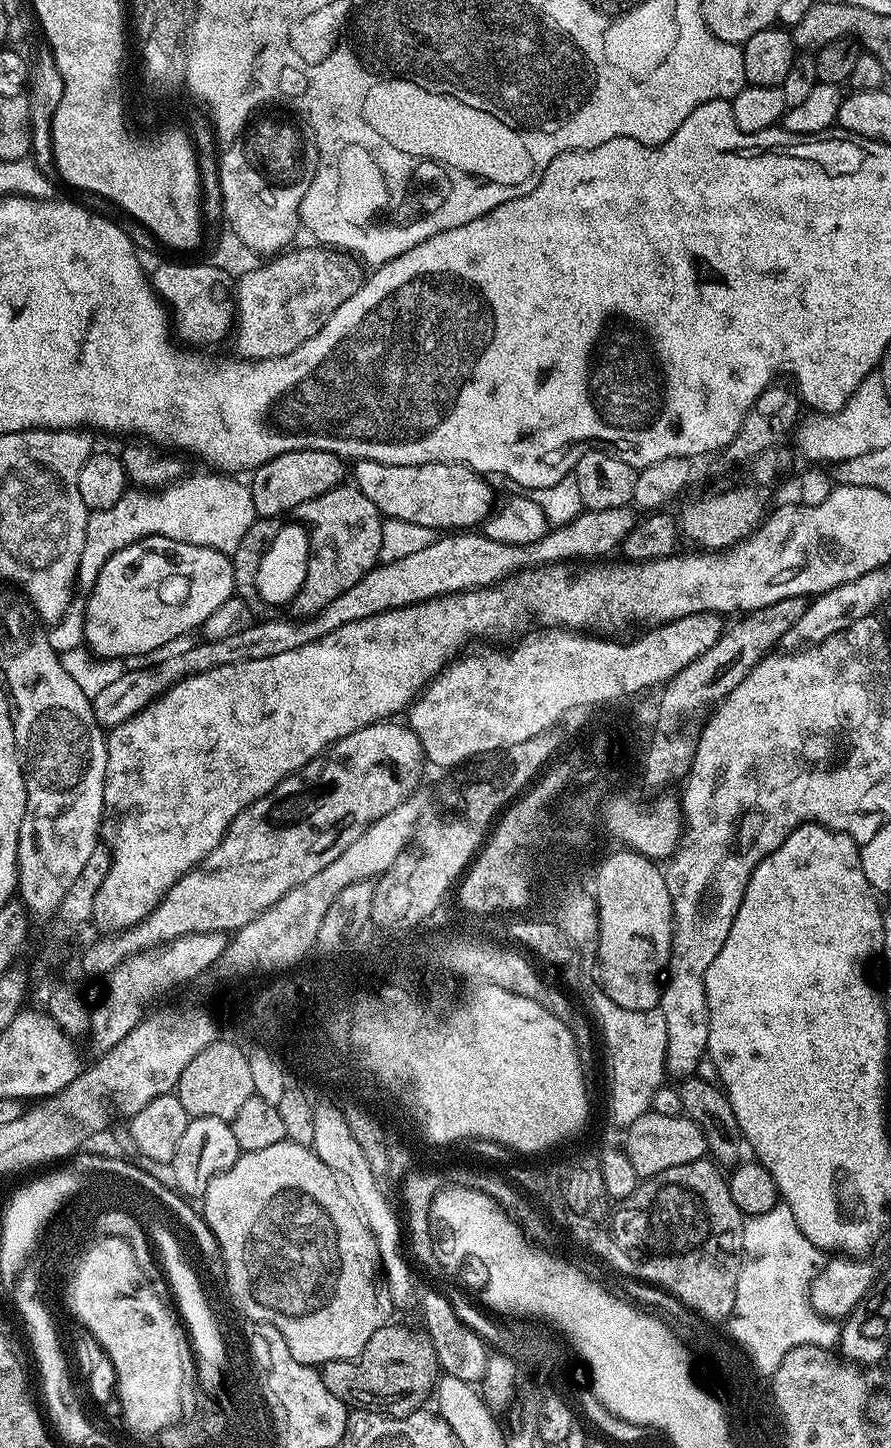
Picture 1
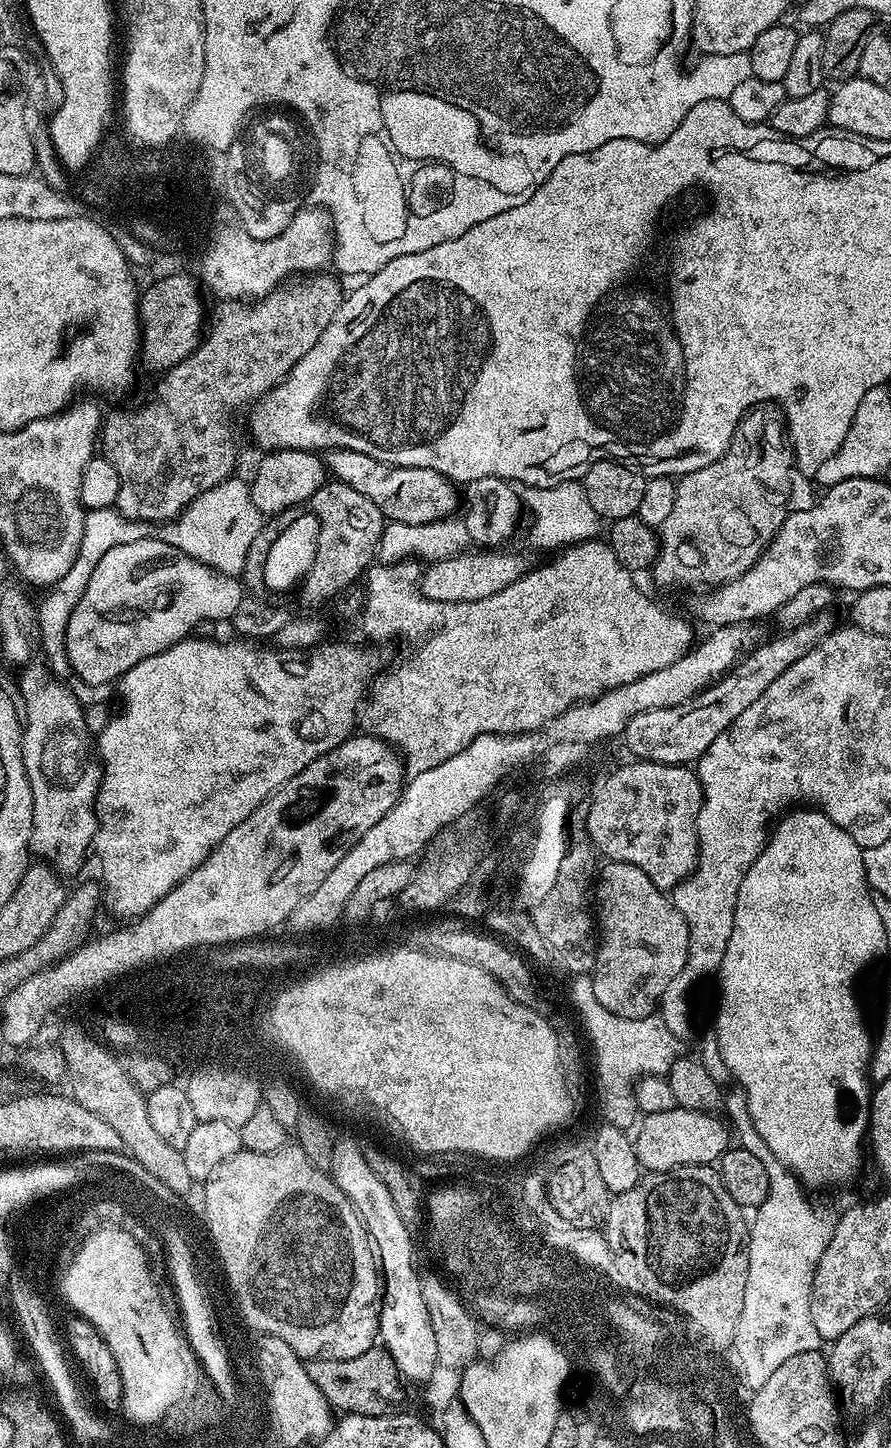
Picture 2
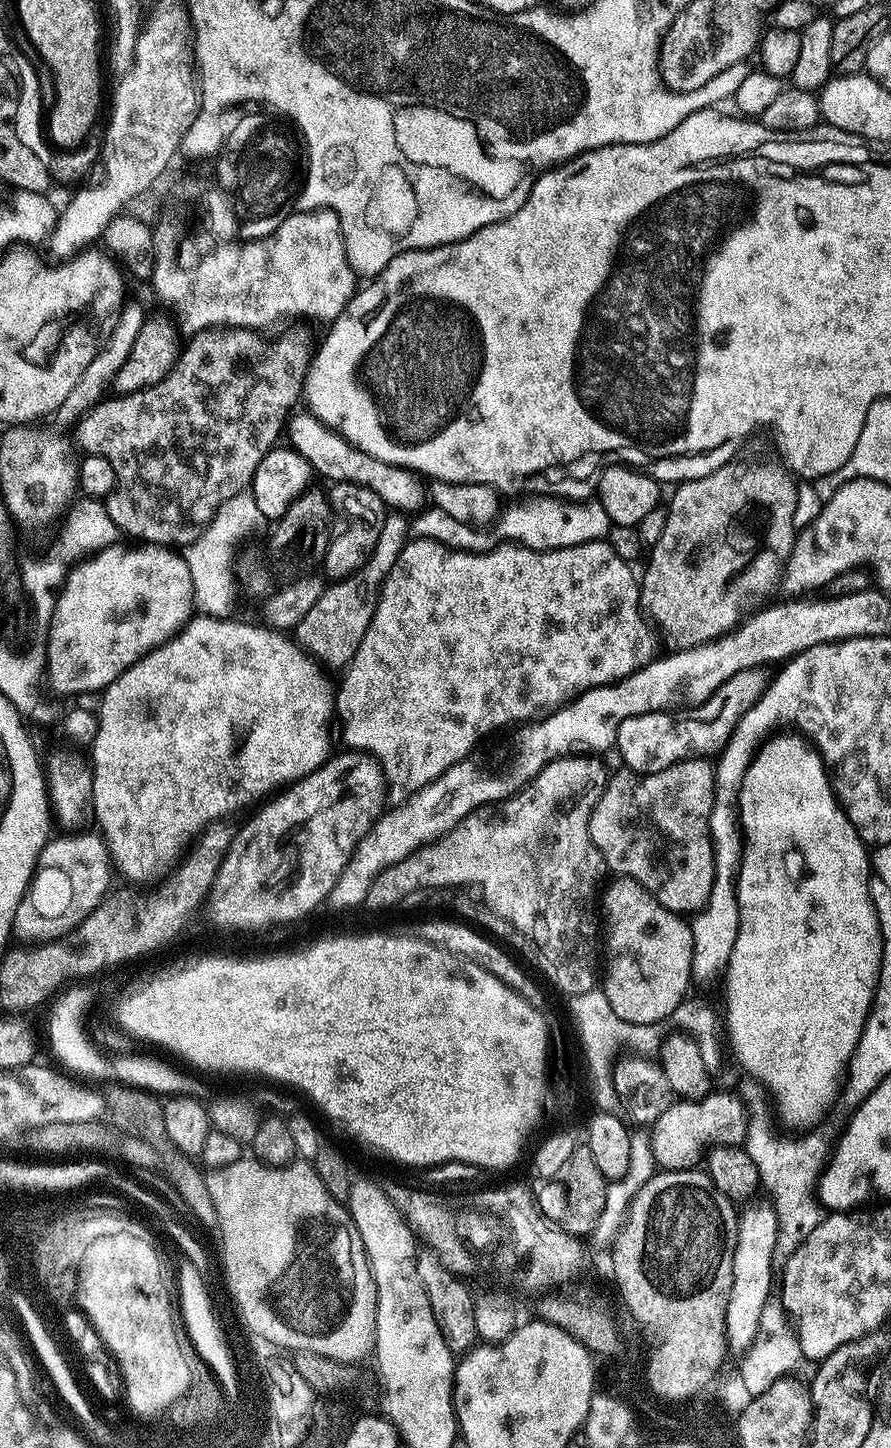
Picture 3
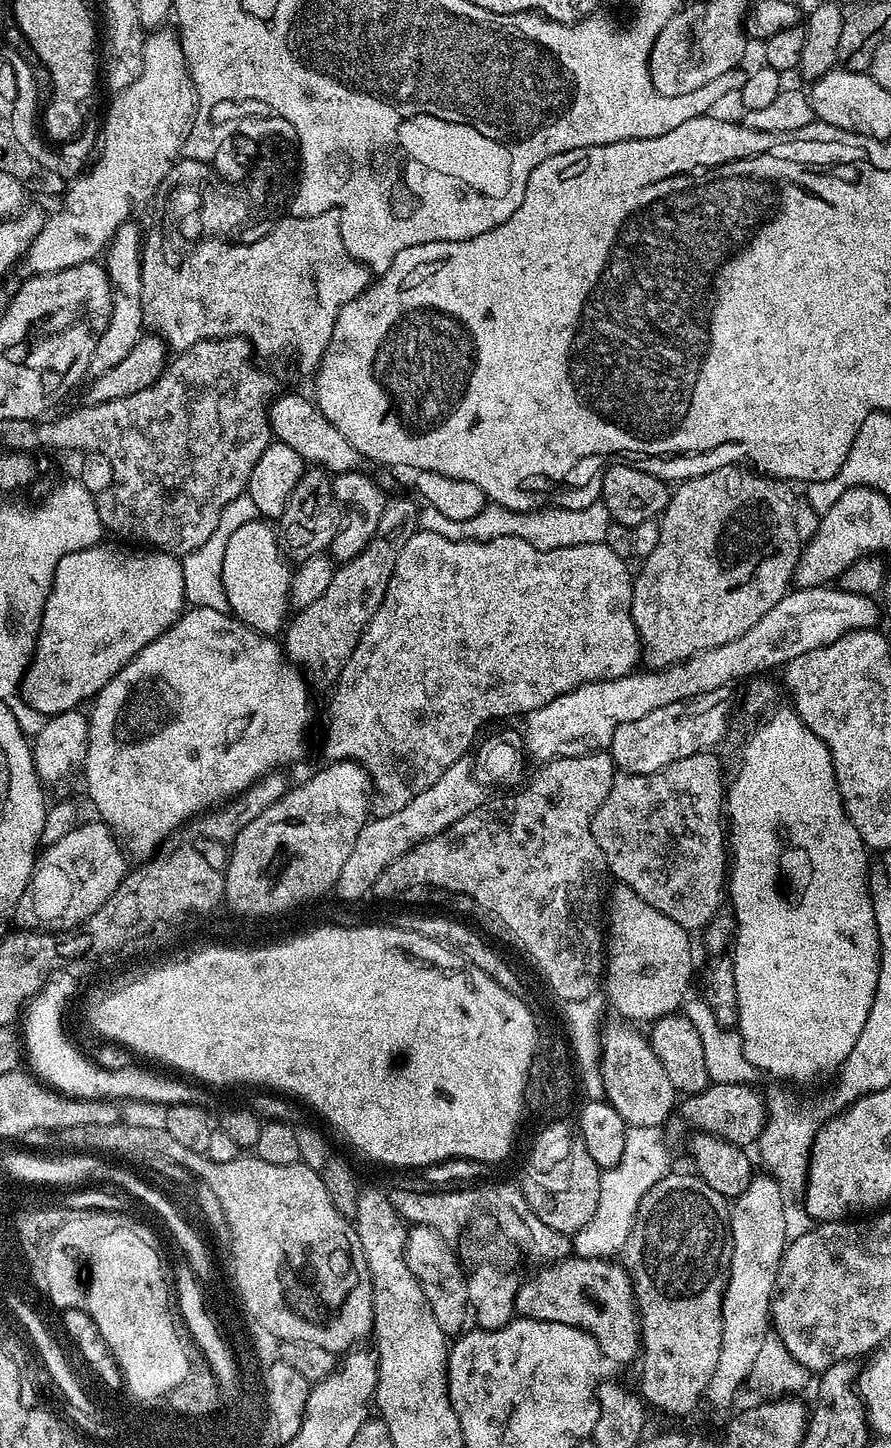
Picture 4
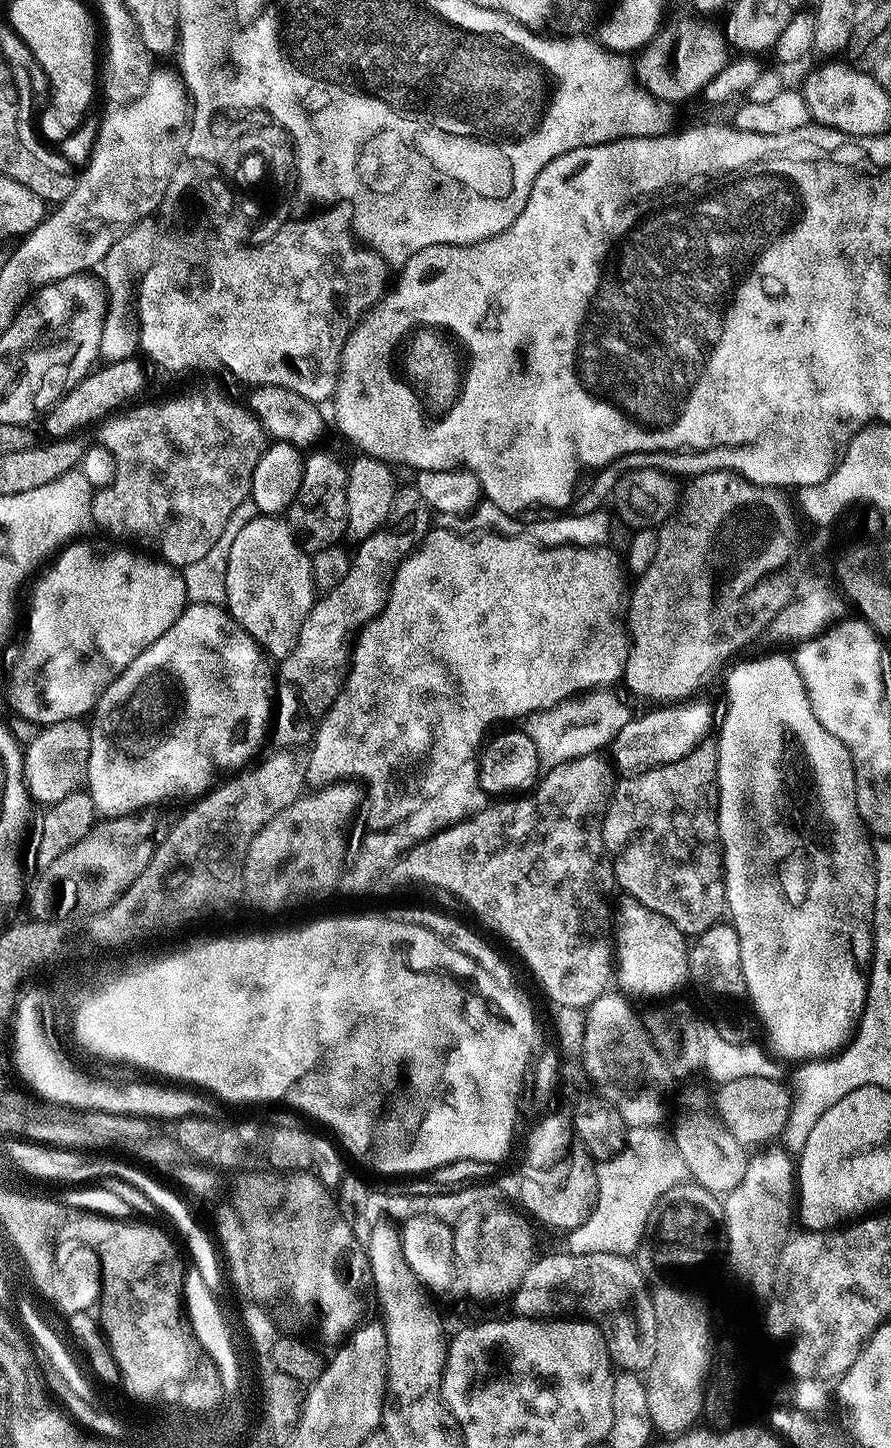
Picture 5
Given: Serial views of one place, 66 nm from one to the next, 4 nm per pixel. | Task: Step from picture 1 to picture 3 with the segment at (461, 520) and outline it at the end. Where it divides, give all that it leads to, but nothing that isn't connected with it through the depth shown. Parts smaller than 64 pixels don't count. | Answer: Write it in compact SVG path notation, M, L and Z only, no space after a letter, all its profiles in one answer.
M304 412L302 416L293 415L286 424L287 443L311 466L317 477L325 476L329 482L344 481L357 484L358 487L378 494L378 498L389 509L397 508L400 512L416 514L426 504L426 484L411 468L399 468L397 464L387 464L366 450L358 450L345 436L339 436L332 428L327 428L311 413Z

